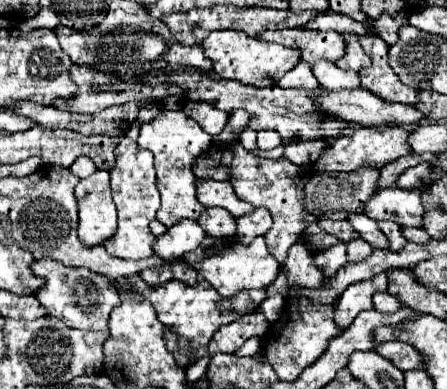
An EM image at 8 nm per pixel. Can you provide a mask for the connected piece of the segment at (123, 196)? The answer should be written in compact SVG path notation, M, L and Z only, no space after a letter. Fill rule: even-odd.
M125 135L115 149L115 157L117 163L111 169L111 191L119 211L119 227L115 235L105 241L105 249L113 257L121 259L145 259L153 255L153 243L157 237L149 231L149 223L155 219L155 213L161 203L159 189L155 183L157 177L153 167L153 153L139 149L139 145Z

